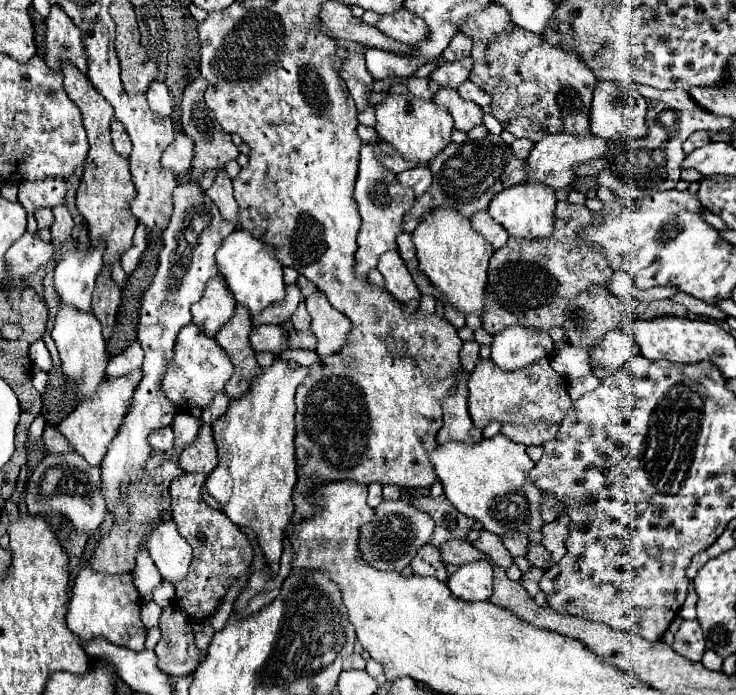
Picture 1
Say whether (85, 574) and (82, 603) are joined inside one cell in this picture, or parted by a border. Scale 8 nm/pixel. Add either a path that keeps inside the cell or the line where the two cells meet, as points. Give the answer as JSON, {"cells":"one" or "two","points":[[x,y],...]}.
{"cells":"one","points":[[84,589]]}

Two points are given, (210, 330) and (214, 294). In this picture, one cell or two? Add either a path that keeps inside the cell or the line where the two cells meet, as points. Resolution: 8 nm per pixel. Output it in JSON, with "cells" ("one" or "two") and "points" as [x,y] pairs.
{"cells":"one","points":[[212,312]]}

